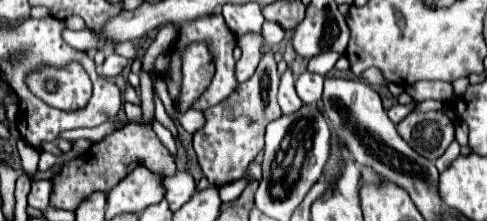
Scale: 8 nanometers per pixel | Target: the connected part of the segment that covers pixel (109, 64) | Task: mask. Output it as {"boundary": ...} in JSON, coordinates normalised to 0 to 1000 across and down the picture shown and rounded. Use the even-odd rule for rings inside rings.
{"boundary":[[[226,240],[209,294],[209,339],[214,348],[238,348],[246,330],[255,330],[263,303],[263,267],[251,258],[251,249],[238,249],[238,240]]]}

